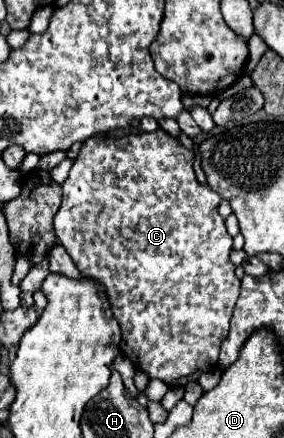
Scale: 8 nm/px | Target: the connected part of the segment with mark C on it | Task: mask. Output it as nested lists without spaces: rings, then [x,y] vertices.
[[[157,129],[153,133],[131,131],[117,139],[91,137],[81,145],[81,151],[69,171],[69,177],[61,185],[63,187],[63,203],[53,219],[55,235],[57,235],[59,243],[65,247],[65,251],[69,253],[69,257],[73,259],[75,267],[81,271],[81,275],[87,279],[93,279],[105,287],[111,311],[121,325],[121,335],[123,335],[121,353],[125,357],[129,357],[135,363],[135,367],[143,369],[151,379],[161,379],[167,385],[173,383],[173,387],[183,387],[189,381],[197,381],[201,373],[207,373],[207,371],[211,371],[211,367],[217,365],[219,347],[221,347],[221,341],[229,333],[229,319],[231,319],[233,307],[239,297],[239,279],[235,277],[235,267],[229,261],[233,237],[227,233],[223,217],[217,211],[221,197],[213,189],[199,185],[195,171],[193,171],[193,161],[195,161],[195,155],[189,149],[185,149],[177,137],[167,135],[163,129]]]

